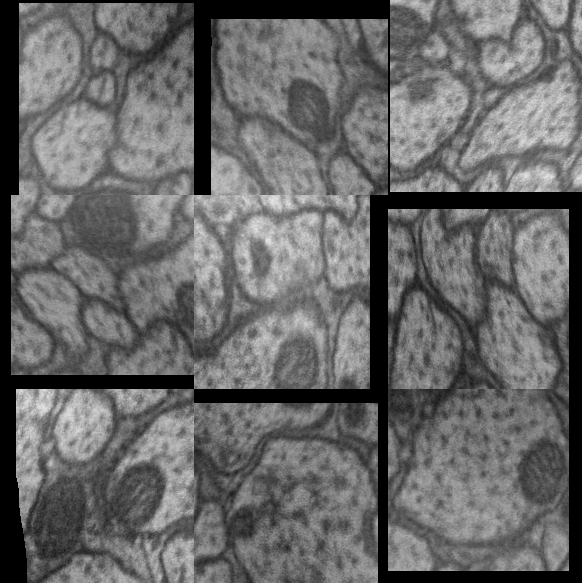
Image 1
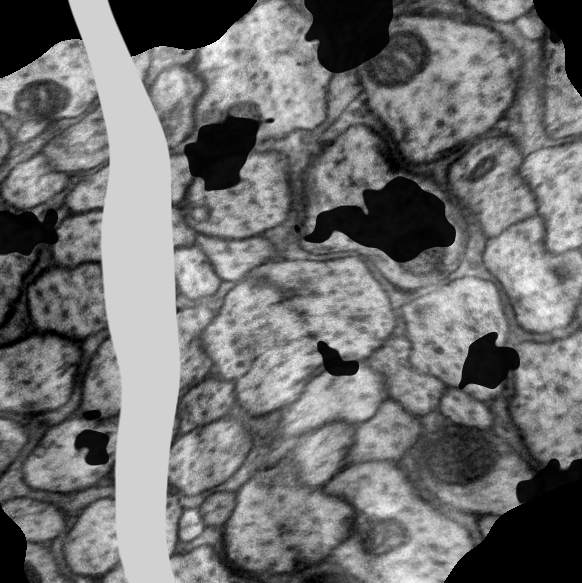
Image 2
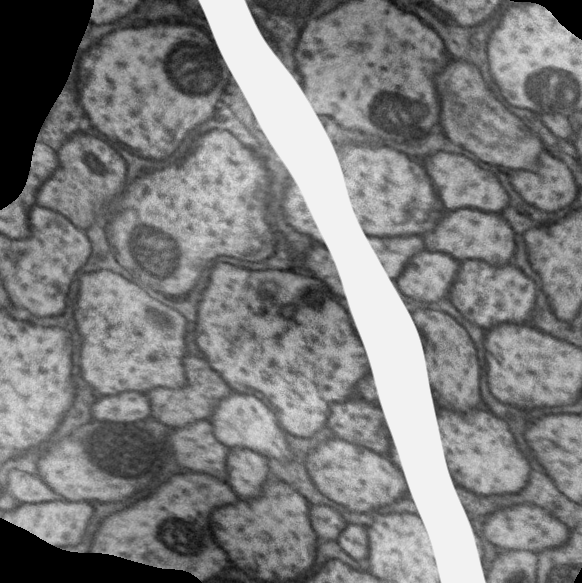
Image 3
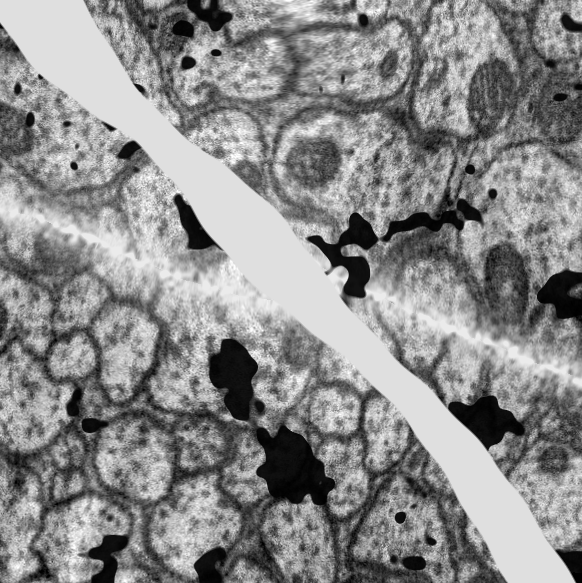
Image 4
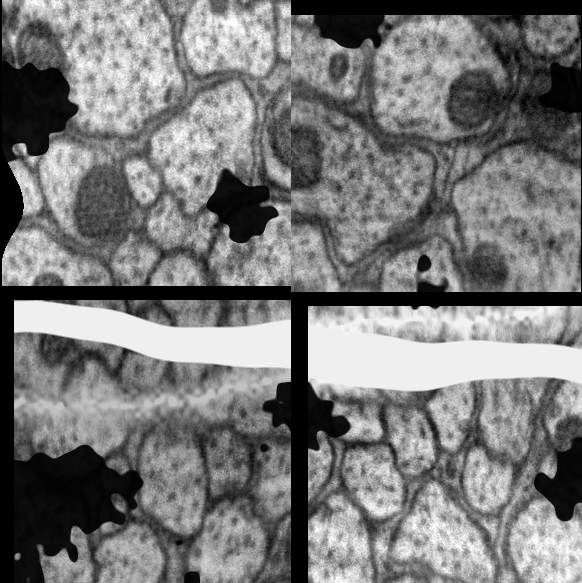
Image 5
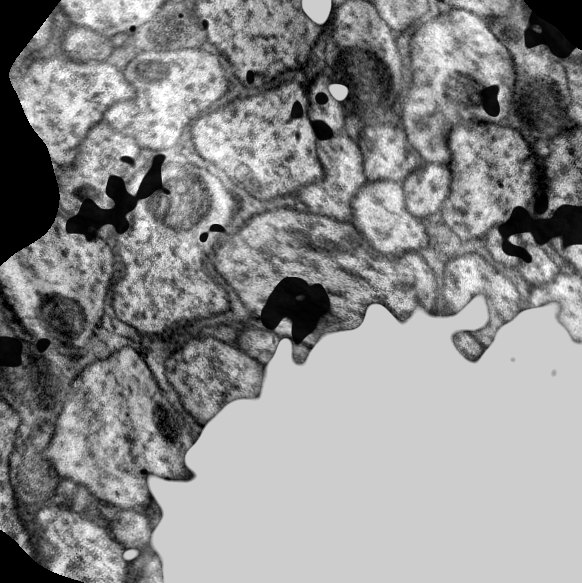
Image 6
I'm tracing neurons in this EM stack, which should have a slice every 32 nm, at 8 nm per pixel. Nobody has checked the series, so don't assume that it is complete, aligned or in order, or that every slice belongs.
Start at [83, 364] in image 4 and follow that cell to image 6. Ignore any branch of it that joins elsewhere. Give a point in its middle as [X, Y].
[428, 191]

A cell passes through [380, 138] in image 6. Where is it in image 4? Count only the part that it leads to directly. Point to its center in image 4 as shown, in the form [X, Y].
[77, 301]

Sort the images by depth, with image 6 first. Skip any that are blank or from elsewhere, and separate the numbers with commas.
6, 5, 2, 3, 1, 4

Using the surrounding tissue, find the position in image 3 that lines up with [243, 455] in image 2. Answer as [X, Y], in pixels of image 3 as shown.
[308, 470]

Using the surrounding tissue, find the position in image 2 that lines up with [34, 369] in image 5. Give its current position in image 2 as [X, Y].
[369, 566]

